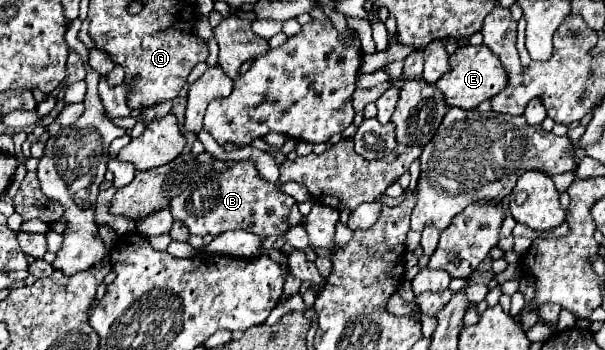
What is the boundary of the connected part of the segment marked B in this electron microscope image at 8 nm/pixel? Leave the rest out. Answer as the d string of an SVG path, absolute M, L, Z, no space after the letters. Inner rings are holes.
M243 160L229 166L225 172L215 172L213 180L199 184L199 188L187 188L175 200L171 200L171 212L175 220L183 220L195 236L219 236L227 230L249 230L257 236L283 236L289 230L287 218L295 200L283 194L275 184L263 180L255 168L255 162Z

